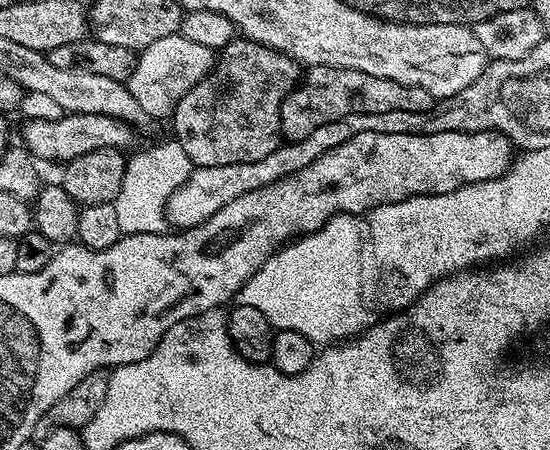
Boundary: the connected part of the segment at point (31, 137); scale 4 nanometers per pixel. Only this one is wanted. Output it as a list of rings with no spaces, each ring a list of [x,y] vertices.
[[[69,113],[53,120],[30,118],[23,129],[22,142],[24,148],[30,151],[32,157],[40,162],[57,161],[64,165],[79,155],[99,149],[128,150],[133,141],[134,128],[126,121],[117,120],[107,115],[90,115],[84,113]]]

